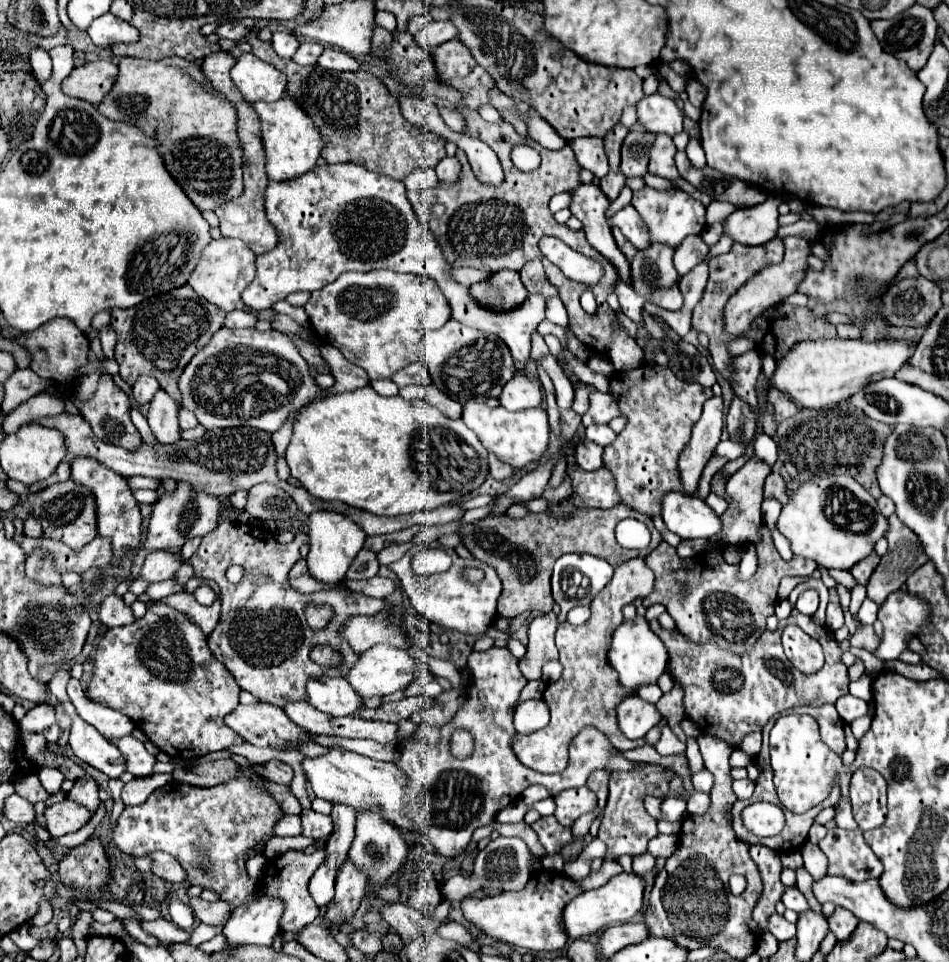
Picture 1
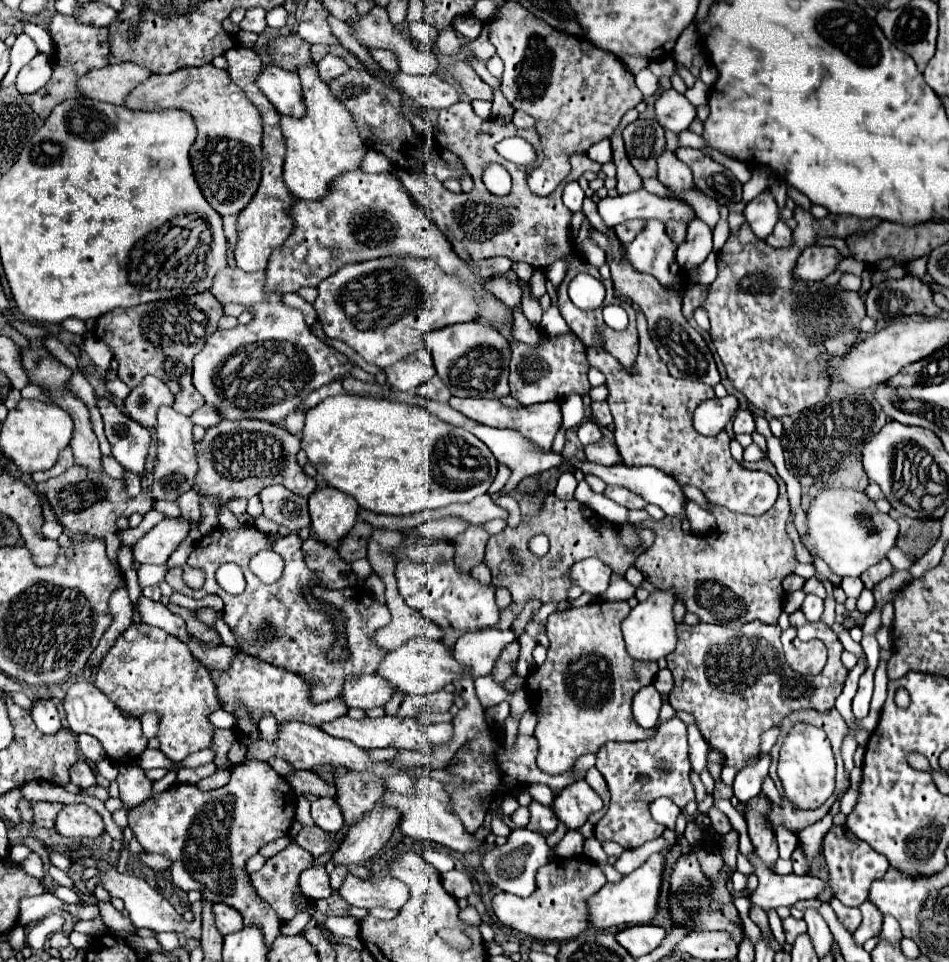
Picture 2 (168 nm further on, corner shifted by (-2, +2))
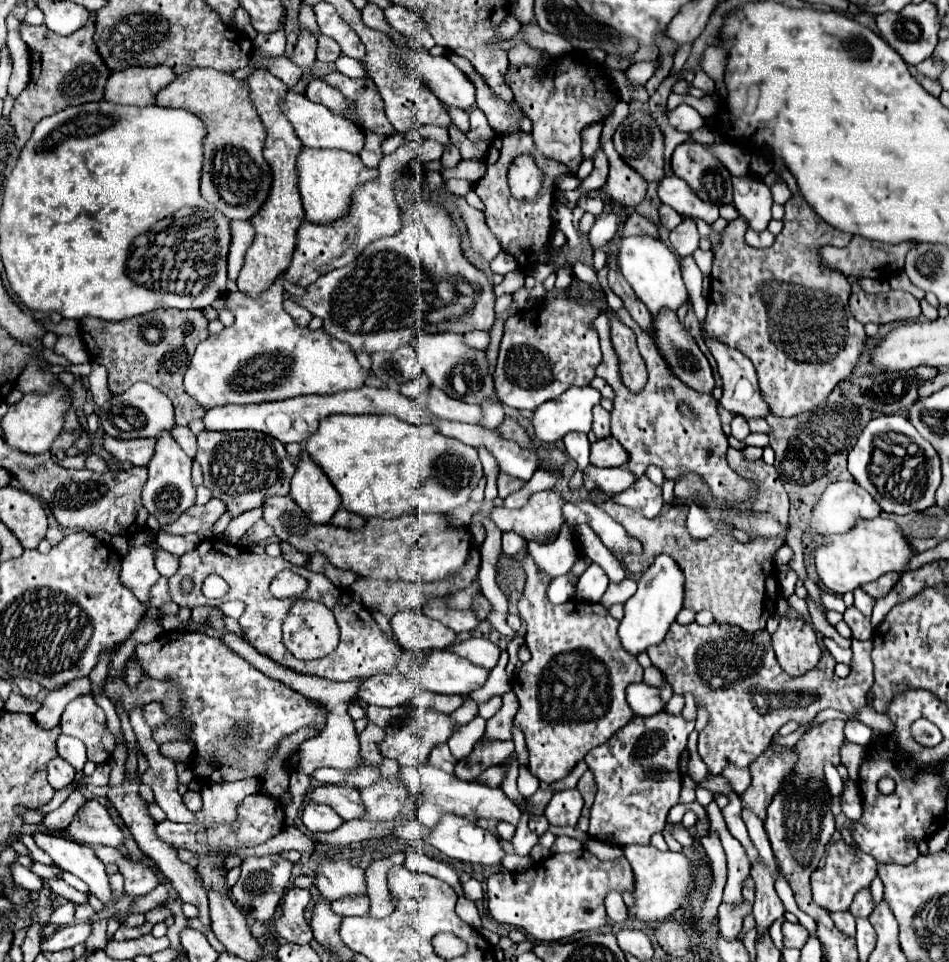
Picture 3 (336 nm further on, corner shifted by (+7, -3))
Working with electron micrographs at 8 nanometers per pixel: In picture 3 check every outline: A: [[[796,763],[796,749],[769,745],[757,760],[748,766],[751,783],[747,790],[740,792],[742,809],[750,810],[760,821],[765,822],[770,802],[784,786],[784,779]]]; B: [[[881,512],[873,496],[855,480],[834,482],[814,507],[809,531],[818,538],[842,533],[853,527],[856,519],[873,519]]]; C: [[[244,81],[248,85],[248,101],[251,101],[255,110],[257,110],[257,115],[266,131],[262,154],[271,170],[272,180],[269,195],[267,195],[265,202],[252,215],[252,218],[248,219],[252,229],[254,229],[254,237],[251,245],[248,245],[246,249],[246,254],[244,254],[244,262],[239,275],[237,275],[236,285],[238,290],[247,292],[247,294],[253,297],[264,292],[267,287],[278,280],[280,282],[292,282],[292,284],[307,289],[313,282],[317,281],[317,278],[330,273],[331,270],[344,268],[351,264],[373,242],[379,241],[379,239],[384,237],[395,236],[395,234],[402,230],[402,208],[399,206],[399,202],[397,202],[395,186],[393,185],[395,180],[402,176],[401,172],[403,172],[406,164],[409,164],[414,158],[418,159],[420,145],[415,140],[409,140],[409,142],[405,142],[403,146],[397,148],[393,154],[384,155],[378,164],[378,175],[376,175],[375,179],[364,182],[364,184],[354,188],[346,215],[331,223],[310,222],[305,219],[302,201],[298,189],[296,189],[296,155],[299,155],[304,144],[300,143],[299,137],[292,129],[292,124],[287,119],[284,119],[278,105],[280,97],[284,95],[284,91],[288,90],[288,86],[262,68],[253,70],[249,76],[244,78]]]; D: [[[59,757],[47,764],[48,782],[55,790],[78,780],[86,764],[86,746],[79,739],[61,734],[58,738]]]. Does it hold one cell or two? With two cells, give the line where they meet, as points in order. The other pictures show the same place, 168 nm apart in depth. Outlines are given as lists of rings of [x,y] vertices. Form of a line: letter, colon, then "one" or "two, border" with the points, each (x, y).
A: one
B: one
C: two, border (304, 218), (296, 231), (295, 245), (288, 265), (279, 275), (279, 279)
D: two, border (59, 757), (62, 757), (78, 774)

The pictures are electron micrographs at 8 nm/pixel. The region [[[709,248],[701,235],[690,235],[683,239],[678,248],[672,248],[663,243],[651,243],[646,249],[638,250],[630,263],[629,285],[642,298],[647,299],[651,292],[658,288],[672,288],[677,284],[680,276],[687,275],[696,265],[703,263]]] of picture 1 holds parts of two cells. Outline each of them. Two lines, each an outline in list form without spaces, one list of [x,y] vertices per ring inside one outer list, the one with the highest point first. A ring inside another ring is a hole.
[[[690,235],[683,239],[682,244],[675,248],[673,265],[680,276],[687,275],[696,265],[703,263],[709,248],[701,235]]]
[[[651,243],[646,249],[638,250],[630,263],[629,285],[642,298],[647,299],[658,288],[672,288],[680,275],[673,265],[675,248],[663,243]]]

